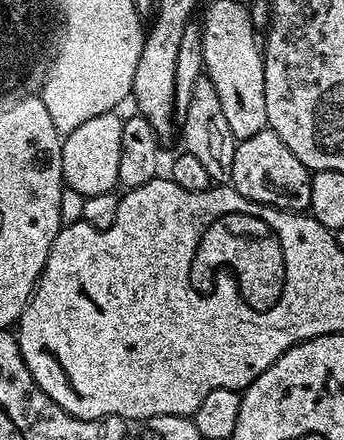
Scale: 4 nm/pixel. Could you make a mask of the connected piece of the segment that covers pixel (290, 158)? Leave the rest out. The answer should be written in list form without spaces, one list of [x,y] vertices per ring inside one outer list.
[[[270,127],[253,135],[253,139],[236,144],[229,183],[252,206],[279,209],[280,214],[306,214],[311,207],[311,179],[312,174],[303,166],[301,159],[281,143]]]

